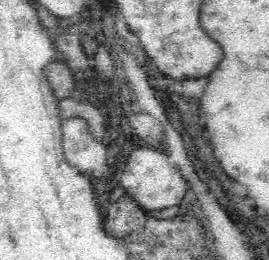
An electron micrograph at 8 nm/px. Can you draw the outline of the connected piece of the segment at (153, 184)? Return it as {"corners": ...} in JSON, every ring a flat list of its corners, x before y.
{"corners":[[153,146,133,149,133,154,125,163,119,180,127,196,145,211,165,210,177,206,183,202,183,196,187,192,187,184,179,174,179,169,169,162,167,155,153,150]]}

